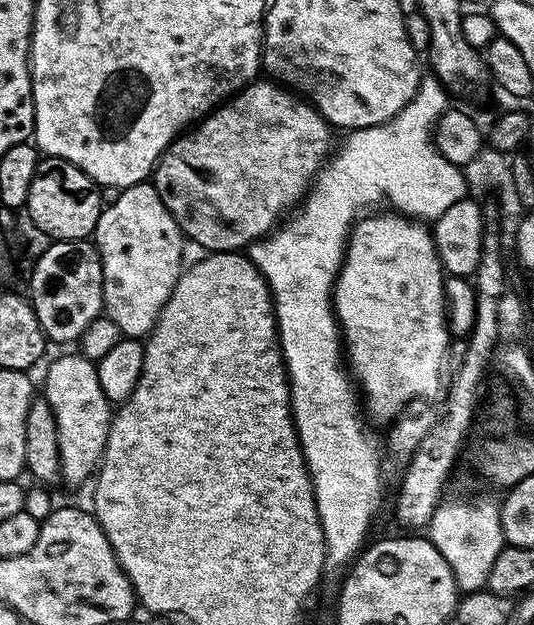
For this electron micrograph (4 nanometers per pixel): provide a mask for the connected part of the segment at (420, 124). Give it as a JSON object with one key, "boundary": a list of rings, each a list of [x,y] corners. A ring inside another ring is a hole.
{"boundary":[[[423,78],[412,101],[408,101],[408,105],[404,105],[404,109],[400,109],[396,117],[379,127],[351,130],[347,134],[350,136],[343,141],[342,148],[339,151],[337,148],[323,163],[322,170],[310,184],[305,199],[298,204],[293,214],[265,239],[257,239],[248,248],[251,261],[266,278],[270,295],[274,299],[278,345],[282,349],[282,360],[286,362],[286,377],[290,385],[290,414],[294,417],[298,443],[306,456],[306,465],[310,468],[314,499],[318,503],[318,516],[326,542],[324,583],[334,588],[341,584],[344,568],[363,550],[367,542],[366,534],[370,531],[374,510],[382,499],[384,455],[380,450],[380,439],[378,443],[377,437],[366,428],[367,420],[363,418],[359,392],[344,366],[344,344],[338,318],[334,316],[332,284],[342,268],[351,230],[362,213],[358,211],[372,206],[373,203],[386,202],[391,203],[394,206],[391,208],[399,215],[433,221],[440,217],[440,213],[444,213],[444,209],[449,209],[456,201],[467,198],[468,188],[463,168],[444,158],[434,143],[434,126],[448,109],[446,95],[448,96],[447,88],[438,79]]]}

